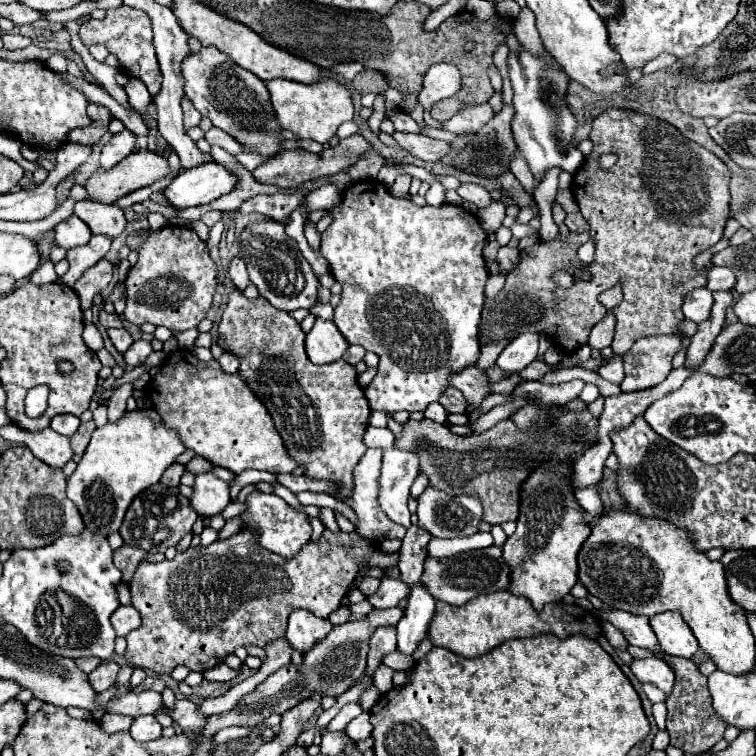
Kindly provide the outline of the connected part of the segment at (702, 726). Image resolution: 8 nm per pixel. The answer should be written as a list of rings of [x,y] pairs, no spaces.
[[[660,656],[676,674],[676,684],[672,690],[672,696],[666,700],[668,706],[668,724],[666,730],[670,732],[670,744],[684,750],[686,754],[702,754],[708,752],[718,740],[722,740],[722,734],[726,726],[716,720],[712,712],[712,700],[706,686],[706,676],[698,672],[698,666],[688,658],[676,658],[676,656]]]

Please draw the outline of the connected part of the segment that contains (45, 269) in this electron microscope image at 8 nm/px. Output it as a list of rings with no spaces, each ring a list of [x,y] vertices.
[[[44,260],[38,270],[30,276],[32,284],[52,284],[58,280],[58,274],[54,272],[54,262],[52,260]]]

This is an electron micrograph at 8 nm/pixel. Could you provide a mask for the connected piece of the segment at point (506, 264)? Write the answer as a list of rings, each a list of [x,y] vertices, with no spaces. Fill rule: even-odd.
[[[504,246],[504,248],[498,250],[498,258],[496,260],[504,268],[504,272],[512,272],[518,266],[518,262],[520,262],[520,250]]]

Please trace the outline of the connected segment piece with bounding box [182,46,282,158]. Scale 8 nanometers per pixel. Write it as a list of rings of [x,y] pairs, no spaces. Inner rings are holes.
[[[202,46],[198,52],[190,52],[182,60],[182,76],[186,98],[196,106],[196,110],[202,116],[208,116],[214,126],[240,140],[248,152],[260,152],[270,158],[280,150],[280,126],[276,124],[272,106],[268,112],[270,96],[266,84],[256,74],[238,68],[216,46]]]

